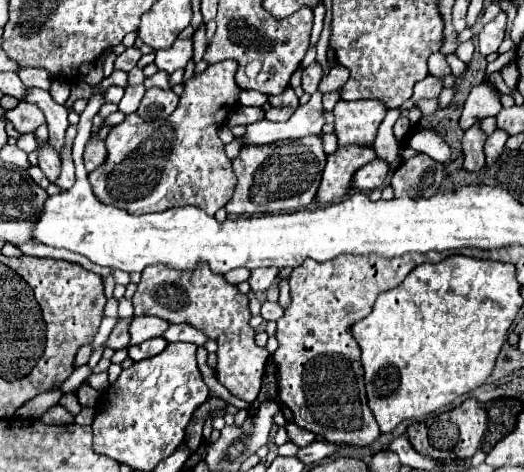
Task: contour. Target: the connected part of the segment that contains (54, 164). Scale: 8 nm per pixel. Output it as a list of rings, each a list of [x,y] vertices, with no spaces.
[[[43,148],[39,152],[39,168],[49,178],[49,182],[55,182],[61,174],[61,156],[53,148]]]

